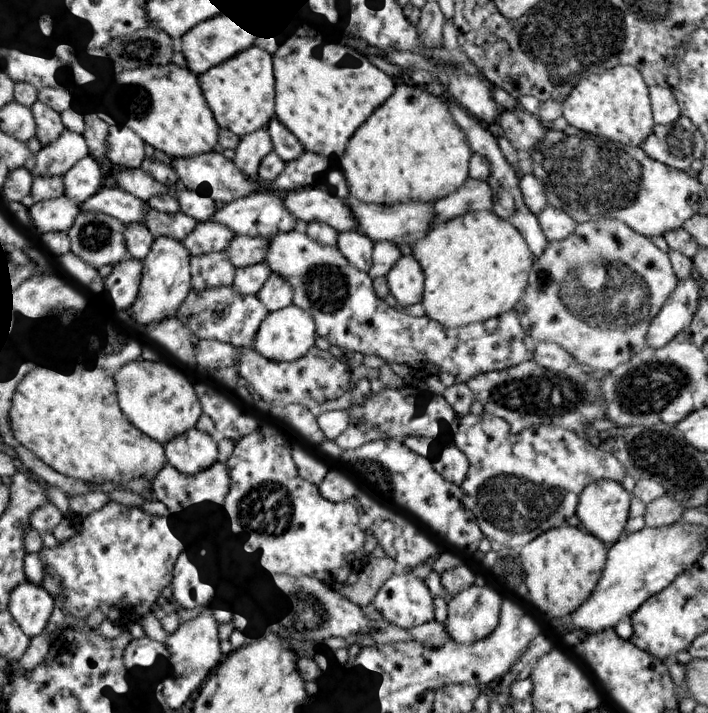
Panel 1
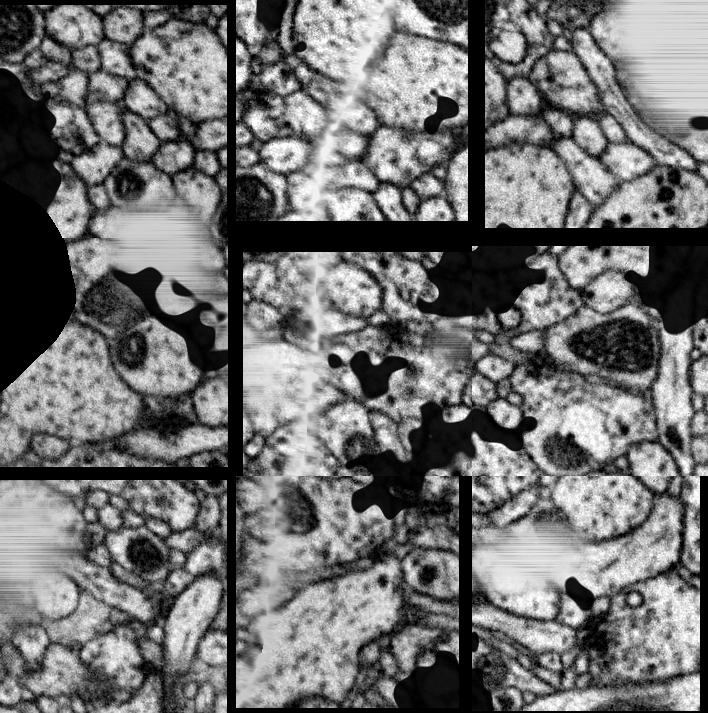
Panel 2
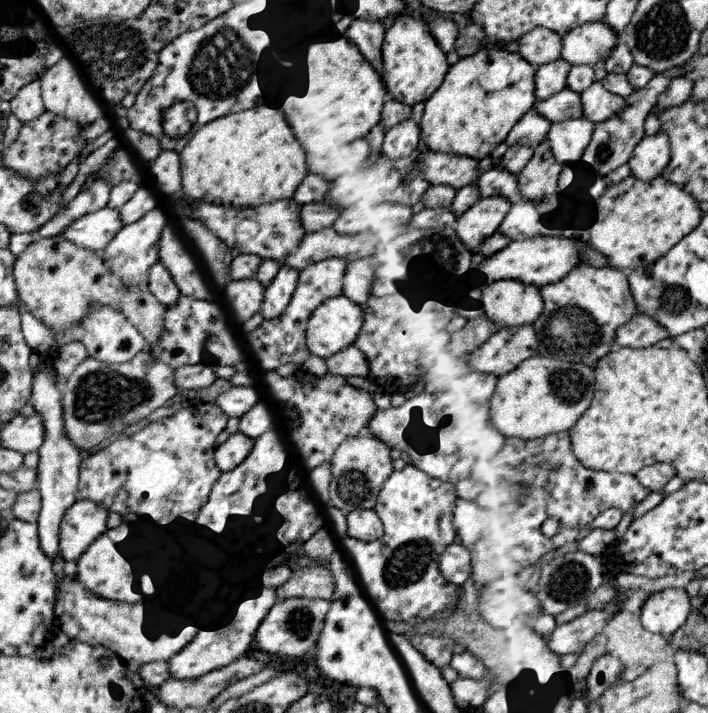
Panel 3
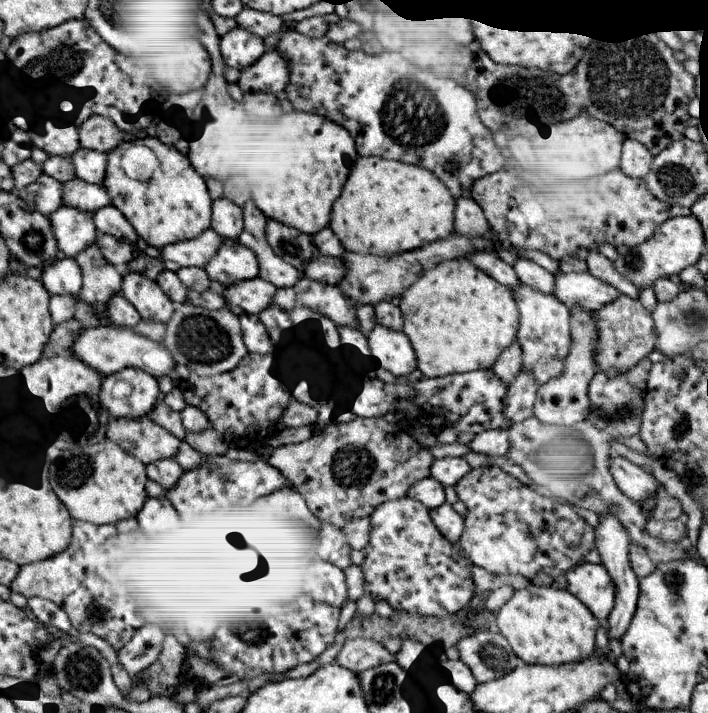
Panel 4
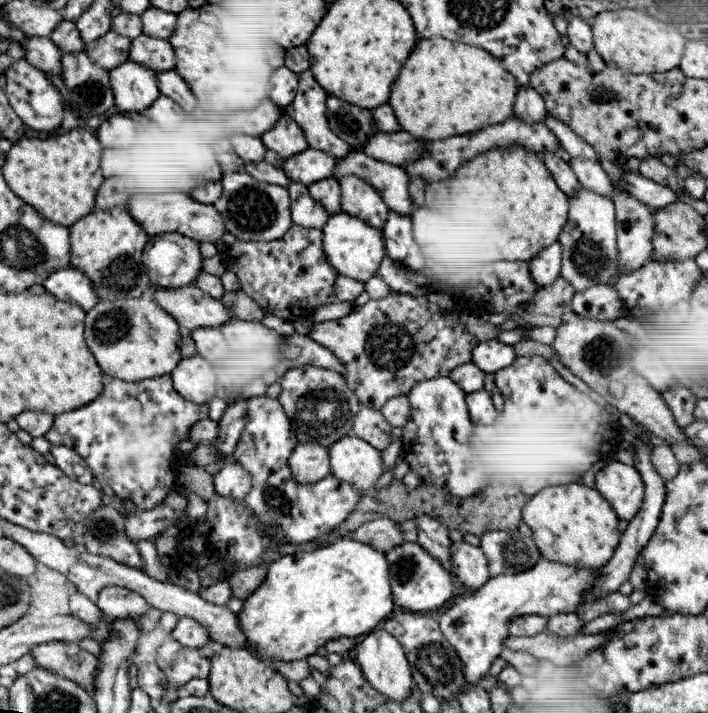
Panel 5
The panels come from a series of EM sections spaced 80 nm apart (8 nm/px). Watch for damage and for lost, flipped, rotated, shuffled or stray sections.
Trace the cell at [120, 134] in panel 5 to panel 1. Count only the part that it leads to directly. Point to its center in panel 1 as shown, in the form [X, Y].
[56, 215]

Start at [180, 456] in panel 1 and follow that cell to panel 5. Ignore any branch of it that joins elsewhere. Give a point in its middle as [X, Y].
[195, 380]

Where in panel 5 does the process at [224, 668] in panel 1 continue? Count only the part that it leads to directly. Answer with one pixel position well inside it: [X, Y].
[309, 598]

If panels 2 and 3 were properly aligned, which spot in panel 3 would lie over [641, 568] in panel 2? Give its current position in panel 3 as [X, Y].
[96, 632]

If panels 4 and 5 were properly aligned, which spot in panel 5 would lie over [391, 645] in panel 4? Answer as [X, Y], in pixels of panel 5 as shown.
[413, 526]

